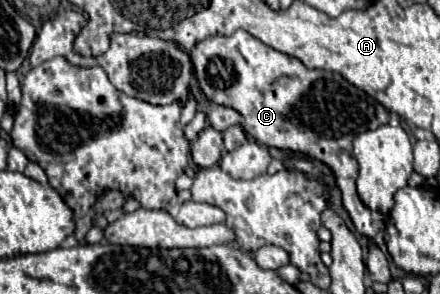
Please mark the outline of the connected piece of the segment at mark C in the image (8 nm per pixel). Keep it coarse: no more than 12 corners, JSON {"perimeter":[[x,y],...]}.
{"perimeter":[[244,30],[190,50],[208,100],[246,134],[328,164],[356,230],[352,142],[388,112]]}

